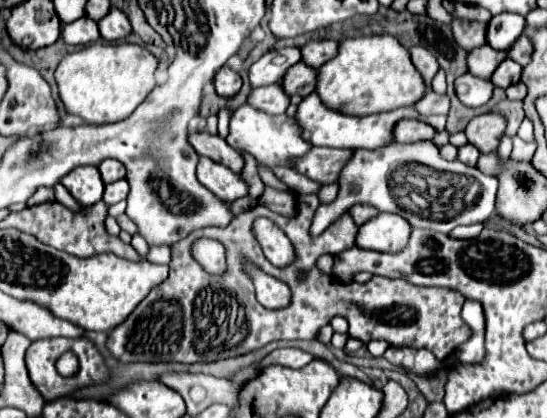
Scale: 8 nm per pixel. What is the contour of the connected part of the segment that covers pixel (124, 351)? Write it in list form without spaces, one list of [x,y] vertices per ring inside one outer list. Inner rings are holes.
[[[304,196],[298,216],[288,218],[258,204],[248,212],[236,216],[226,228],[202,228],[188,238],[172,246],[170,276],[136,306],[126,322],[116,326],[108,336],[108,350],[120,362],[216,362],[224,358],[236,358],[254,352],[274,340],[316,340],[318,330],[326,326],[332,316],[344,316],[348,320],[348,336],[360,342],[374,338],[390,342],[390,346],[414,346],[432,350],[438,360],[456,352],[472,330],[460,318],[464,296],[450,288],[424,288],[414,286],[402,278],[390,280],[372,276],[366,284],[340,284],[332,276],[320,274],[316,260],[322,254],[340,253],[342,248],[354,246],[358,226],[344,214],[334,226],[320,236],[310,236],[308,228],[312,216],[320,206],[318,196]],[[256,218],[268,218],[276,222],[296,248],[298,260],[288,268],[272,266],[252,232]],[[348,228],[348,230],[344,230]],[[198,238],[216,238],[226,246],[228,272],[224,276],[210,276],[192,256],[192,244]],[[246,264],[264,270],[270,276],[280,276],[292,290],[292,304],[282,310],[268,310],[256,302],[252,278],[246,274]]]

